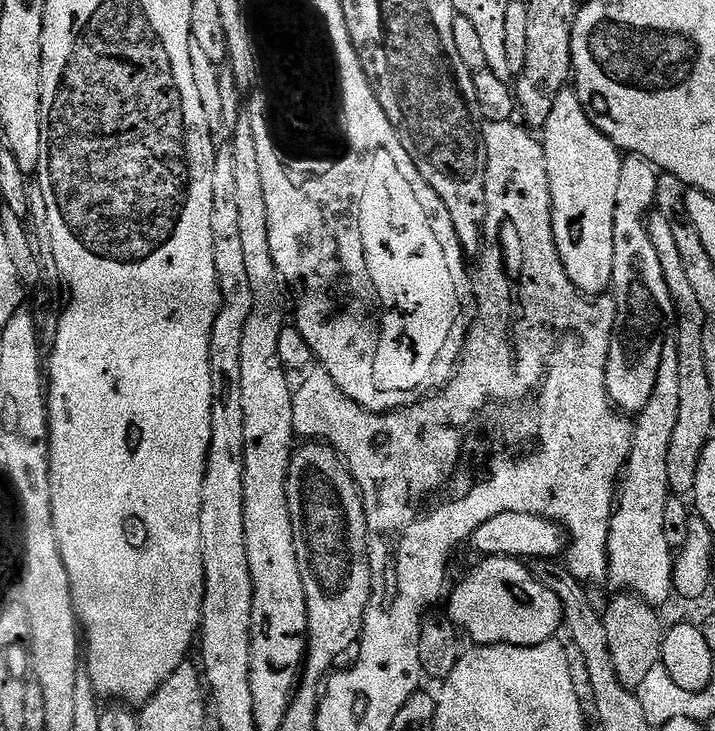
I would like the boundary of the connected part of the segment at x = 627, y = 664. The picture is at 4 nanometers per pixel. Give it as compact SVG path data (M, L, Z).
M616 594L608 604L608 609L603 609L602 617L606 628L609 652L613 656L613 668L617 671L620 682L628 689L635 690L645 681L646 674L658 663L661 663L661 644L664 641L665 629L660 629L660 616L653 605L638 596L631 594Z

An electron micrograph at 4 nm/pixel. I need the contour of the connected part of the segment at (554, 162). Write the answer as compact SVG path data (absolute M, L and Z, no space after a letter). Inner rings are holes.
M574 90L554 98L554 110L550 110L542 129L542 143L550 178L554 238L562 266L566 266L566 274L578 291L607 293L614 274L614 210L622 153L593 126Z

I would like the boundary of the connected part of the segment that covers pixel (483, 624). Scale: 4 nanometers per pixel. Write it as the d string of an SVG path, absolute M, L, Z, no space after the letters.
M489 556L480 561L481 564L453 590L446 612L447 619L462 630L467 639L469 636L473 645L509 644L519 648L533 648L553 639L557 635L556 631L561 631L564 624L562 602L546 586L535 580L527 563L509 556Z

